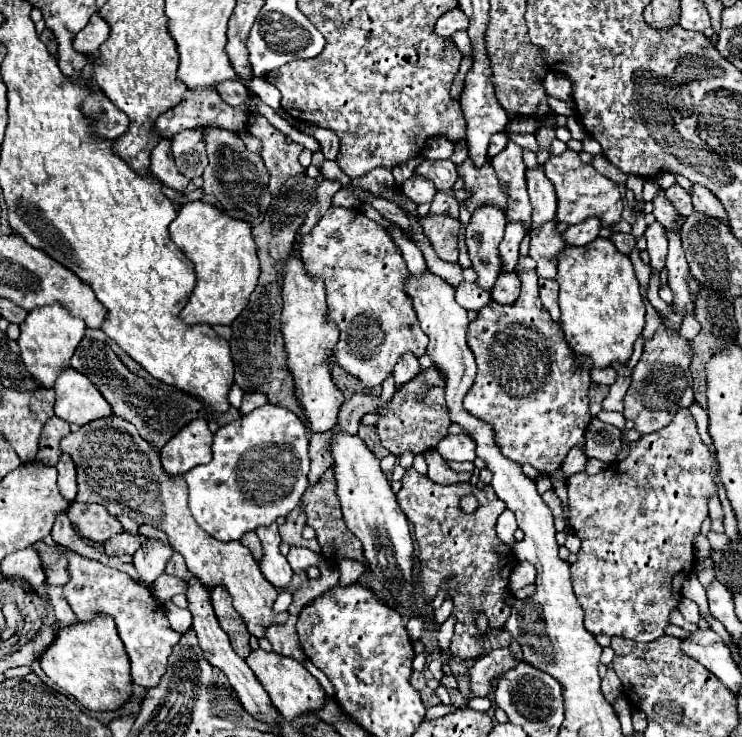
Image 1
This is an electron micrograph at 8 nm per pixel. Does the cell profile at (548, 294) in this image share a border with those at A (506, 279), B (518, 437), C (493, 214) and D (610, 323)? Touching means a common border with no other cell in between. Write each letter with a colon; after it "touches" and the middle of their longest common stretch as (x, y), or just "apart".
A: apart
B: touches (543, 304)
C: apart
D: touches (558, 299)

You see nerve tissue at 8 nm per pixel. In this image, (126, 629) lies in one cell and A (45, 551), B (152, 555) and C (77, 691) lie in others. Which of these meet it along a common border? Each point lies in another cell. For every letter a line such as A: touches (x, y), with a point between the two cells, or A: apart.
A: touches (63, 555)
B: touches (140, 585)
C: touches (118, 636)

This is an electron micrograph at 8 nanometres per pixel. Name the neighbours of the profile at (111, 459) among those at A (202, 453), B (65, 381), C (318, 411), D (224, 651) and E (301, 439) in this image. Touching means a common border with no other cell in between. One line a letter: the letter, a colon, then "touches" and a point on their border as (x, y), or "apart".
A: touches (163, 466)
B: touches (96, 419)
C: apart
D: touches (202, 583)
E: touches (197, 521)

